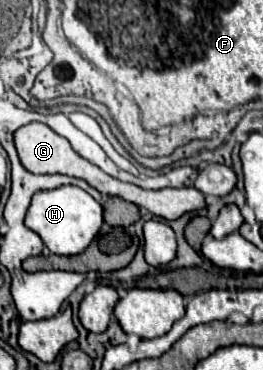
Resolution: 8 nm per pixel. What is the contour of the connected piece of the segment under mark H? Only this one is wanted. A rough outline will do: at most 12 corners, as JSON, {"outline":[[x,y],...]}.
{"outline":[[75,185],[37,191],[25,215],[47,249],[77,255],[103,223]]}

